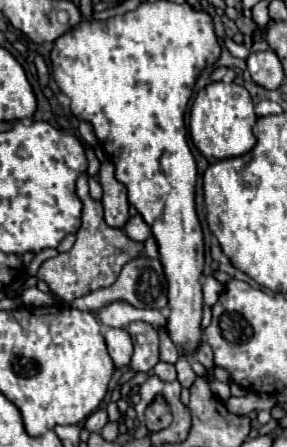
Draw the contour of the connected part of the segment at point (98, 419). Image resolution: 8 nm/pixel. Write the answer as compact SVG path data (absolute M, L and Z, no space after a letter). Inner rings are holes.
M98 409L98 411L94 411L86 421L84 421L84 427L88 429L88 431L102 431L102 427L108 423L108 415L106 415L106 411L104 409Z

